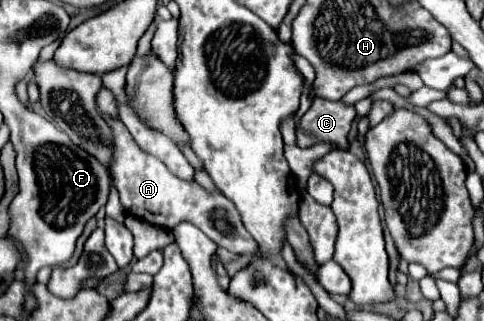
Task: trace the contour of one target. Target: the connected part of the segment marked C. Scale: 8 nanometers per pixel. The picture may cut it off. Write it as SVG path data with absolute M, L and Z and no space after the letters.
M313 98L311 108L297 122L297 146L311 148L315 144L331 144L337 150L347 150L347 134L355 118L355 106Z

